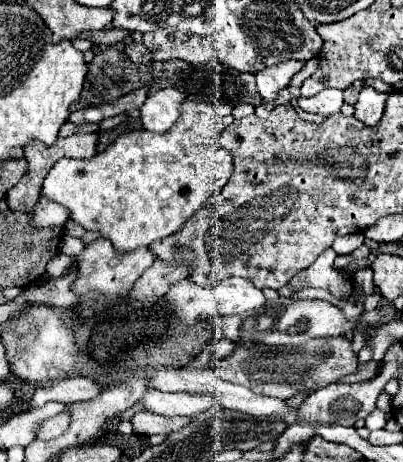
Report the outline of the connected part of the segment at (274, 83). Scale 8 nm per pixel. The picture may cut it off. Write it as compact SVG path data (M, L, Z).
M287 60L269 68L263 68L261 72L257 72L257 88L259 94L271 102L277 98L277 94L287 88L291 84L291 78L305 66L305 62L297 62L297 60Z

